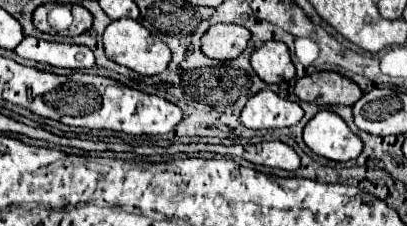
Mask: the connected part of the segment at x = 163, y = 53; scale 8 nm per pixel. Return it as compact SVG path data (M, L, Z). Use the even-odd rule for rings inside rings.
M113 20L105 32L103 32L103 46L105 46L105 54L109 60L127 66L131 70L135 70L141 76L155 76L167 70L169 62L171 62L171 50L165 42L161 42L159 38L155 38L147 28L143 28L137 20Z

